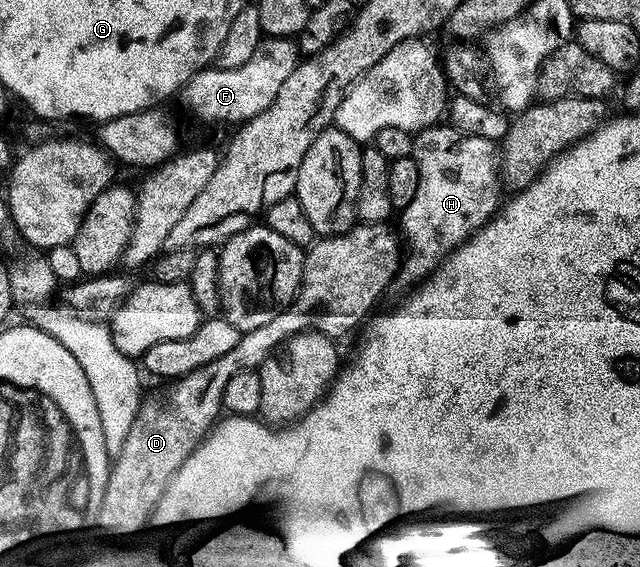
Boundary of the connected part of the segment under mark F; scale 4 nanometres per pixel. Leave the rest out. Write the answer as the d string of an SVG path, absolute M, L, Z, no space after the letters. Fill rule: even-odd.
M265 38L258 54L242 66L242 70L205 70L189 80L182 89L188 108L204 124L236 124L243 126L258 118L278 98L278 90L286 86L290 74L302 63L300 45L295 39Z

